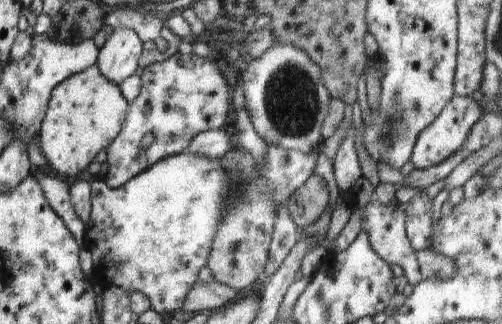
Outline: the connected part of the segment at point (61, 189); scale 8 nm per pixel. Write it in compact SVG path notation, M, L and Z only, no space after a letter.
M36 171L33 177L36 177L36 181L42 185L44 197L48 199L50 207L54 209L55 213L58 213L60 219L68 227L68 231L74 235L78 246L82 248L86 236L86 227L74 211L70 200L69 186L64 181L52 179L40 171Z

